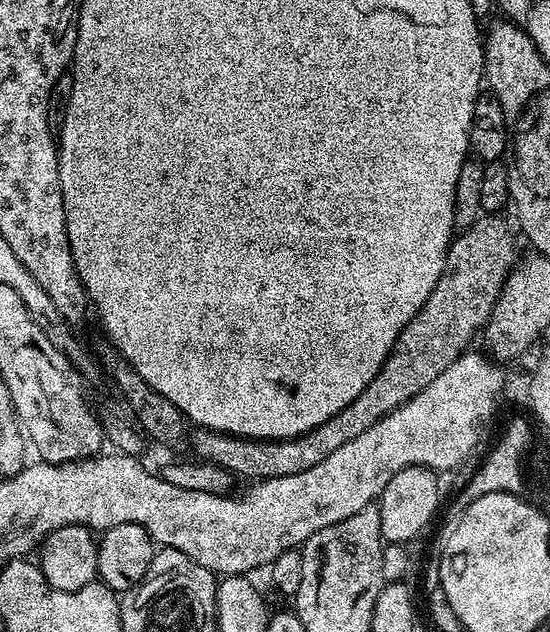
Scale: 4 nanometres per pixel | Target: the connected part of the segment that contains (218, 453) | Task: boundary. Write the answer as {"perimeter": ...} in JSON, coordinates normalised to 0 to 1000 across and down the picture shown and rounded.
{"perimeter":[[[875,342],[851,364],[840,366],[822,381],[820,391],[813,396],[805,434],[795,443],[787,462],[780,462],[780,475],[773,475],[758,500],[751,500],[751,506],[744,506],[744,513],[725,527],[700,576],[693,576],[685,595],[671,601],[664,620],[656,620],[656,627],[649,627],[642,639],[627,639],[627,646],[620,646],[613,658],[538,693],[440,693],[429,687],[404,687],[393,680],[362,677],[353,682],[356,687],[349,693],[345,688],[344,693],[344,706],[347,699],[349,709],[355,710],[353,723],[395,734],[400,744],[418,747],[429,758],[476,759],[540,753],[540,747],[562,747],[562,741],[584,734],[584,728],[613,715],[620,703],[635,703],[635,696],[656,690],[656,684],[671,684],[678,671],[707,658],[724,642],[735,642],[751,627],[758,627],[758,620],[780,614],[780,608],[787,608],[787,601],[795,601],[795,595],[802,595],[802,589],[809,589],[809,582],[816,582],[816,576],[824,576],[824,570],[831,570],[855,549],[849,546],[862,538],[864,527],[869,530],[885,514],[905,465],[940,416],[936,377],[929,372],[929,358],[918,347],[907,343],[915,342]]]}

